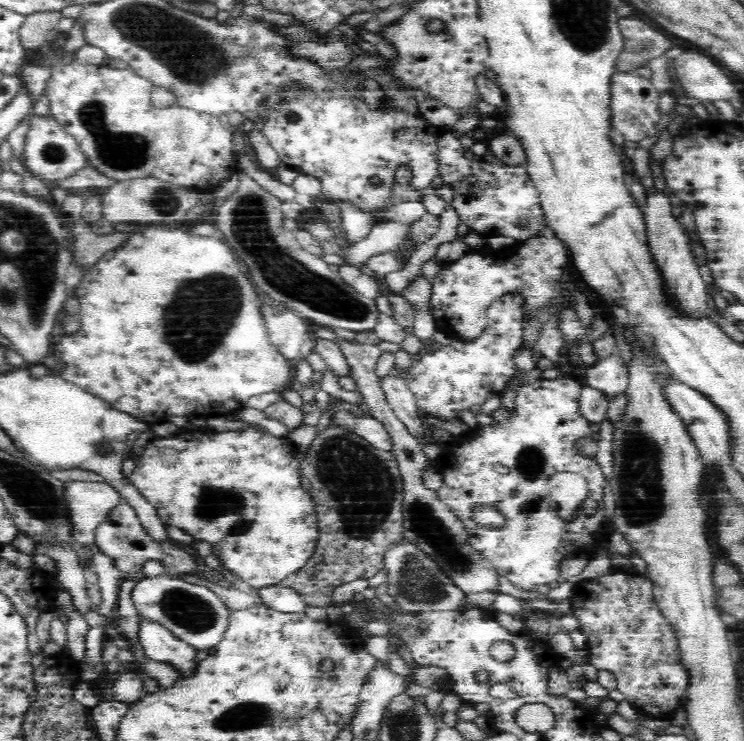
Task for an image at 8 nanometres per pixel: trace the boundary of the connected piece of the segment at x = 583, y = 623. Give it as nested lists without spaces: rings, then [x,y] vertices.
[[[611,566],[606,574],[595,578],[580,578],[568,589],[572,591],[569,597],[571,613],[576,616],[580,624],[579,630],[584,634],[585,651],[590,663],[596,669],[612,672],[618,683],[618,691],[637,710],[646,712],[652,717],[670,719],[688,686],[688,673],[681,664],[681,653],[676,636],[655,601],[651,579],[644,575],[642,580],[636,581],[633,573]]]

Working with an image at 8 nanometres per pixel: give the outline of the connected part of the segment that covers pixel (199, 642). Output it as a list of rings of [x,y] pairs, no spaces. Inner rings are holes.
[[[163,574],[153,578],[146,577],[143,581],[135,583],[130,596],[145,622],[162,626],[180,641],[198,650],[210,650],[219,644],[228,629],[232,610],[206,586]]]

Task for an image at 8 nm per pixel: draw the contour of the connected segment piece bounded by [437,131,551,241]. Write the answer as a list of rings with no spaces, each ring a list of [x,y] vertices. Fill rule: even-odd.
[[[450,131],[442,135],[437,146],[438,175],[444,185],[452,187],[454,194],[450,205],[457,213],[460,223],[466,224],[470,232],[503,234],[515,238],[516,241],[551,233],[543,208],[539,204],[540,192],[532,183],[524,165],[500,165],[476,160]],[[520,219],[527,221],[529,225],[517,227]]]

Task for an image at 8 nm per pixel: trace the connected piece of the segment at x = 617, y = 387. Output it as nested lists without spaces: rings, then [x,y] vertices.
[[[615,356],[605,358],[588,366],[583,384],[596,388],[608,402],[616,395],[624,395],[629,382],[629,369]]]

